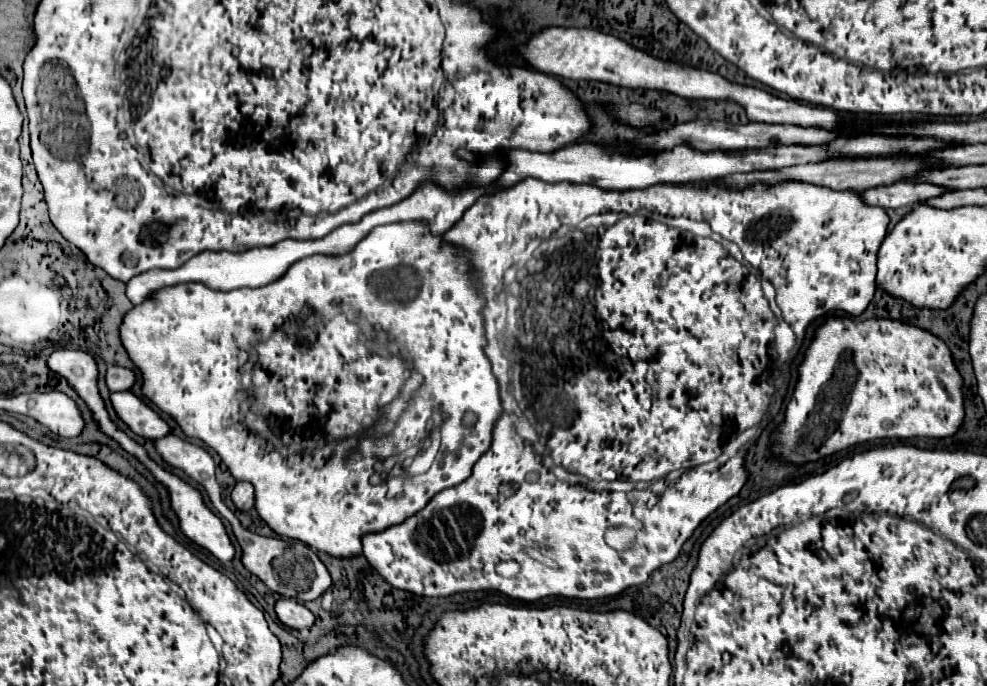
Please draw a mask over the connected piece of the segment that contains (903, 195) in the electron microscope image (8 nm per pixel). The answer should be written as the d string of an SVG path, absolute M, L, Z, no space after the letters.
M897 182L897 184L887 184L887 186L877 186L859 192L861 200L869 206L879 206L879 208L901 208L901 206L913 206L919 204L921 200L941 196L947 192L945 188L933 186L933 184L911 184L911 182Z

